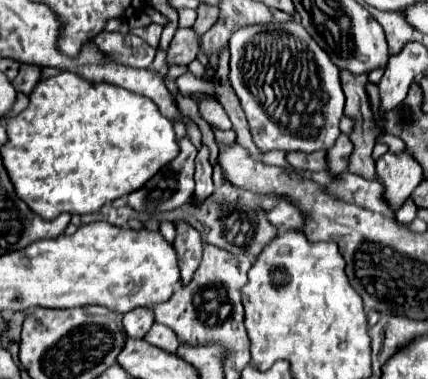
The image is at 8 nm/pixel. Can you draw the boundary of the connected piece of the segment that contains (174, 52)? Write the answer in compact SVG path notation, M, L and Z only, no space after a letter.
M179 27L173 41L167 49L167 67L171 65L189 65L199 53L199 37L193 29Z

